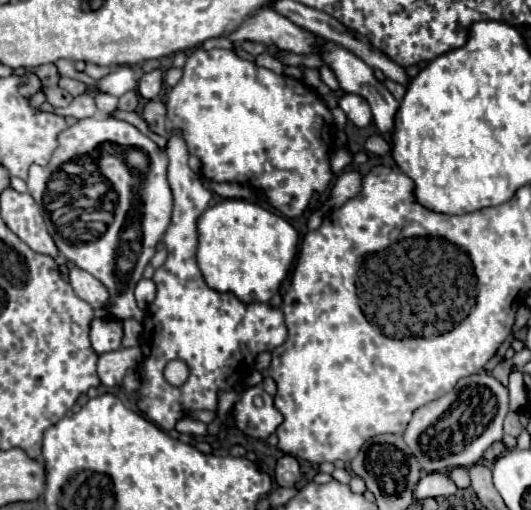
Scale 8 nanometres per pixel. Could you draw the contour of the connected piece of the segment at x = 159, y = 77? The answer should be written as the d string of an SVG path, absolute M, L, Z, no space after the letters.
M153 69L149 73L143 73L143 77L139 79L137 91L145 99L155 99L161 91L161 85L163 85L163 73L161 69Z

